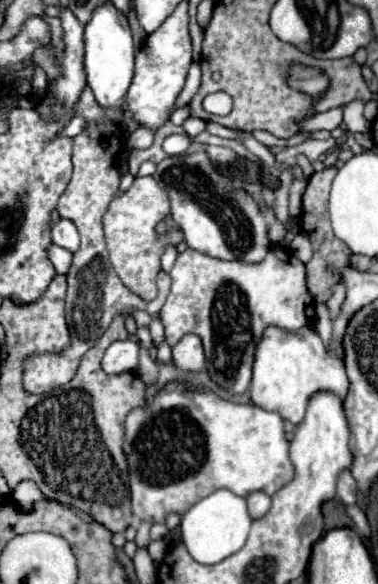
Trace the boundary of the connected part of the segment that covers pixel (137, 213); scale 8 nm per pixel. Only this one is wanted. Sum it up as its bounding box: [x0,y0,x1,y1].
[103,176,183,300]

